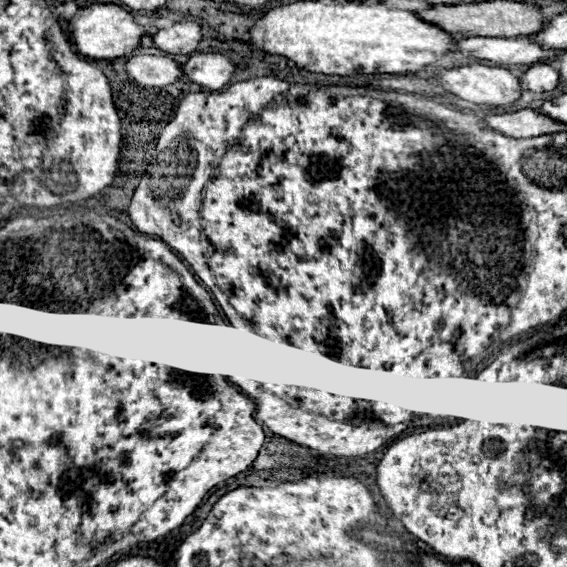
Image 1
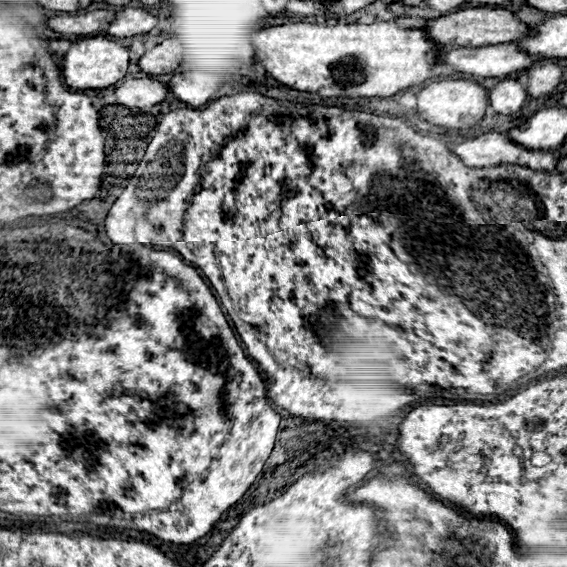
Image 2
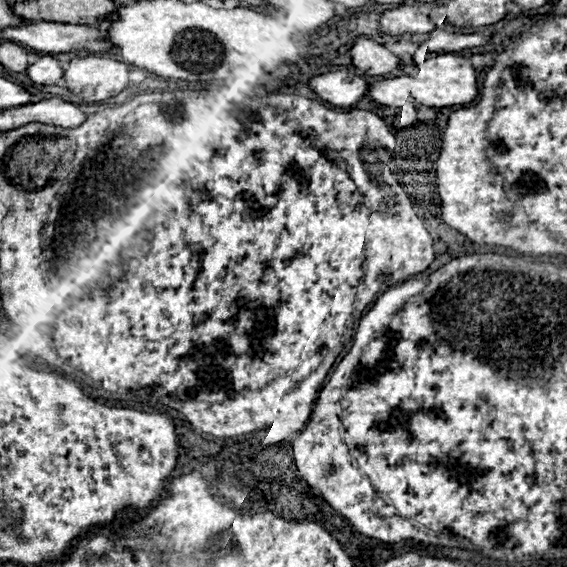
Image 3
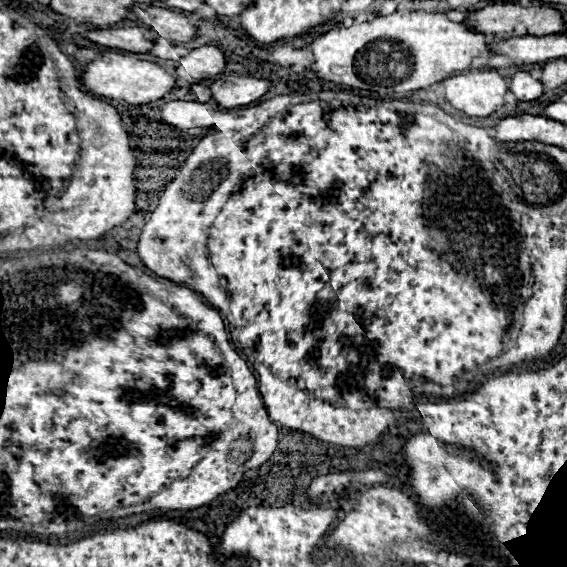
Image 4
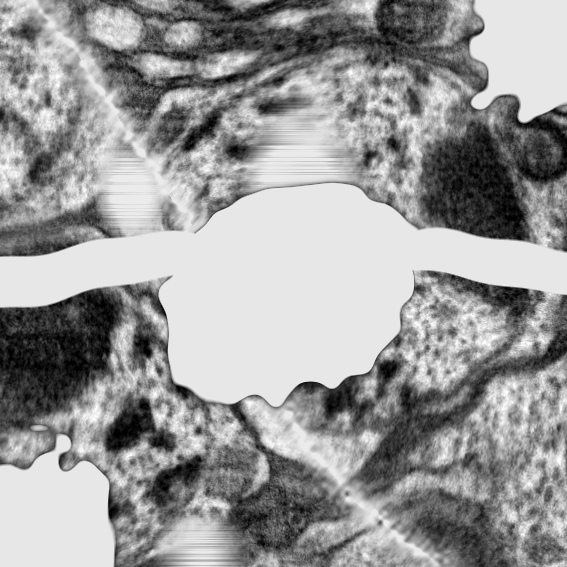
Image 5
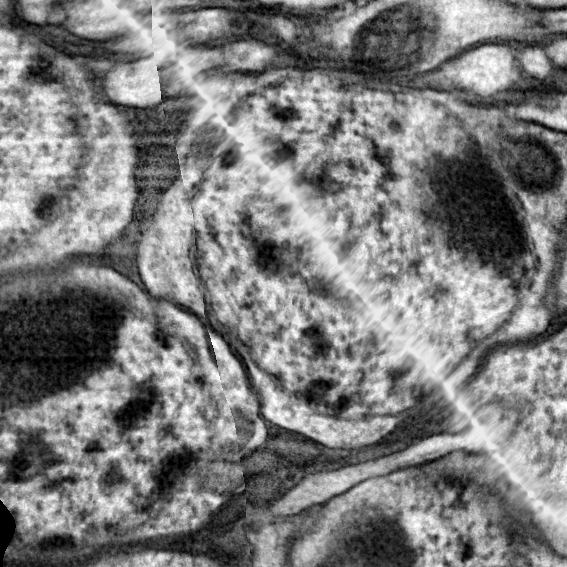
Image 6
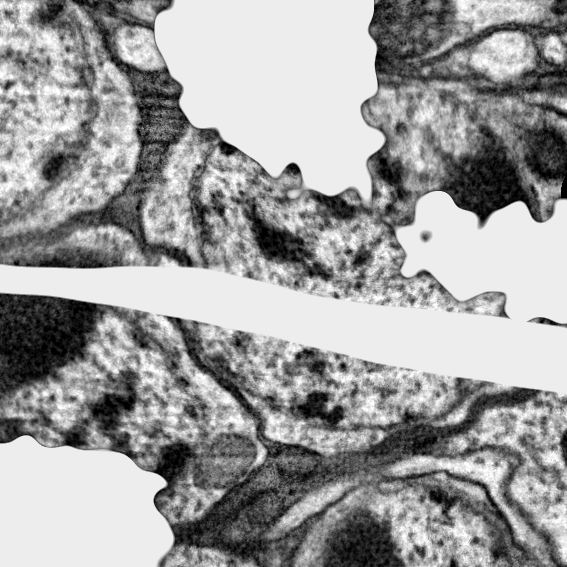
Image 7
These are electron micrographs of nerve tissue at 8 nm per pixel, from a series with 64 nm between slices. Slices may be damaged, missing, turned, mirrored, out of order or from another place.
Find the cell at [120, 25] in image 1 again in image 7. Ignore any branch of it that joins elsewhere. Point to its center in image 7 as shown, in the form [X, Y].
[146, 50]

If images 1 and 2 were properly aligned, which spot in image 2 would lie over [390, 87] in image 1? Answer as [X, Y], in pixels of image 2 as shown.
[364, 108]

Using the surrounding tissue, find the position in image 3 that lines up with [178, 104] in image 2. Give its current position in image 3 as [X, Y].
[367, 107]

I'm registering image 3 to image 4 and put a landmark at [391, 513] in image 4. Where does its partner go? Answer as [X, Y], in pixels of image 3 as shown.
[186, 493]

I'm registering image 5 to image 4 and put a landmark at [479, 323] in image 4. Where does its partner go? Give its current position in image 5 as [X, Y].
[483, 326]

